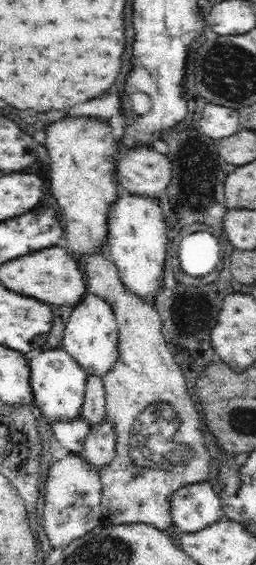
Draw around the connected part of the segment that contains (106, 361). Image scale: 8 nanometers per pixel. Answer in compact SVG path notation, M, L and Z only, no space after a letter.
M85 292L80 302L81 304L72 309L61 347L82 366L85 373L102 378L117 362L119 356L116 318L111 305L92 292Z

